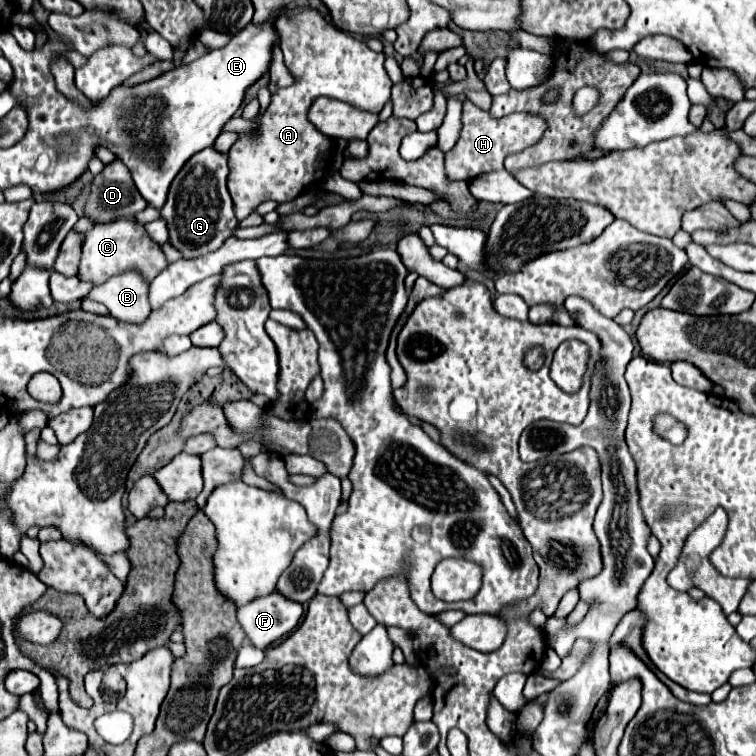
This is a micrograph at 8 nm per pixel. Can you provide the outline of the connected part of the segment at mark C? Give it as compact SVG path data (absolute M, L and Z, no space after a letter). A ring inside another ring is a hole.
M122 218L122 220L114 220L114 222L108 222L108 224L94 226L84 236L78 278L84 280L84 282L92 282L94 286L100 286L116 274L122 274L126 270L136 270L142 276L146 276L146 280L152 282L166 266L168 266L168 260L166 260L160 244L156 244L148 236L144 226L134 222L134 220Z

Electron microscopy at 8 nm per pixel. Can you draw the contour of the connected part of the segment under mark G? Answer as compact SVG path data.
M214 146L204 148L192 156L178 172L170 186L168 200L160 214L168 222L170 244L178 248L184 258L194 258L218 250L226 238L232 236L238 220L234 216L232 198L226 188L228 180L228 154L218 152Z

